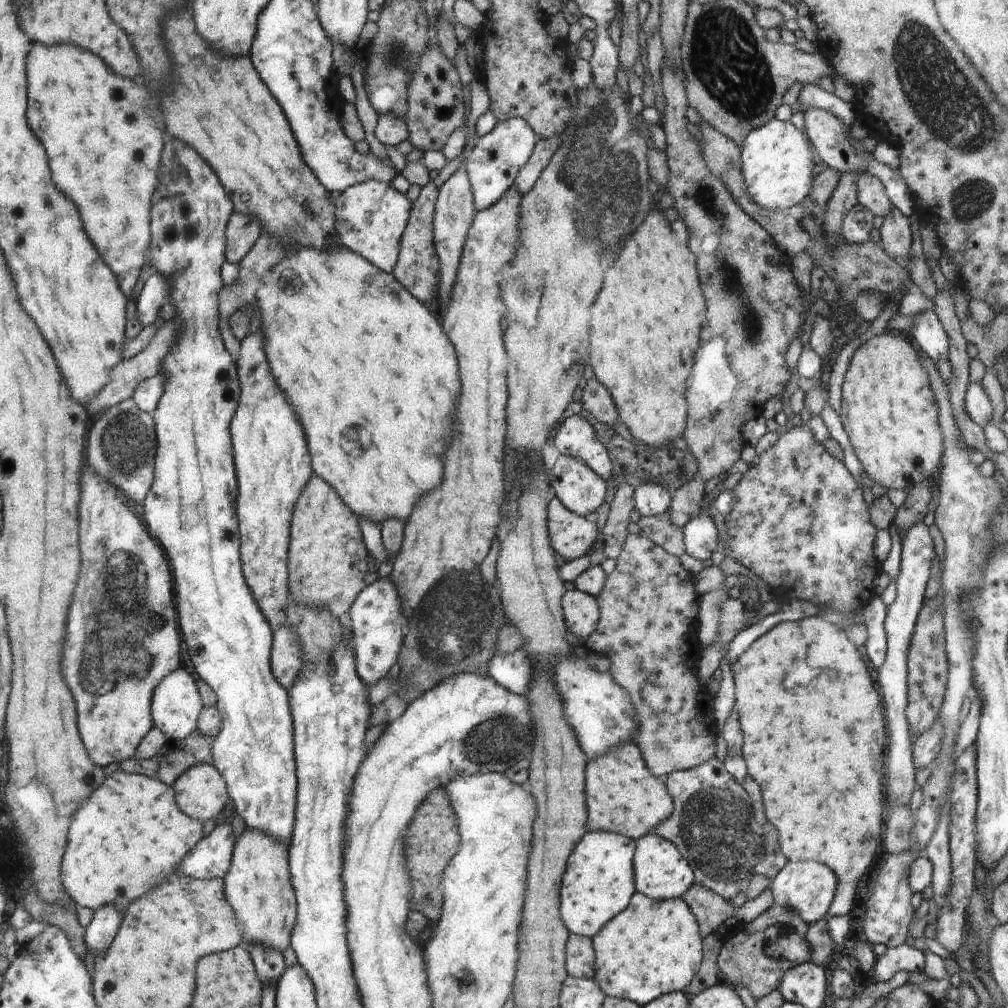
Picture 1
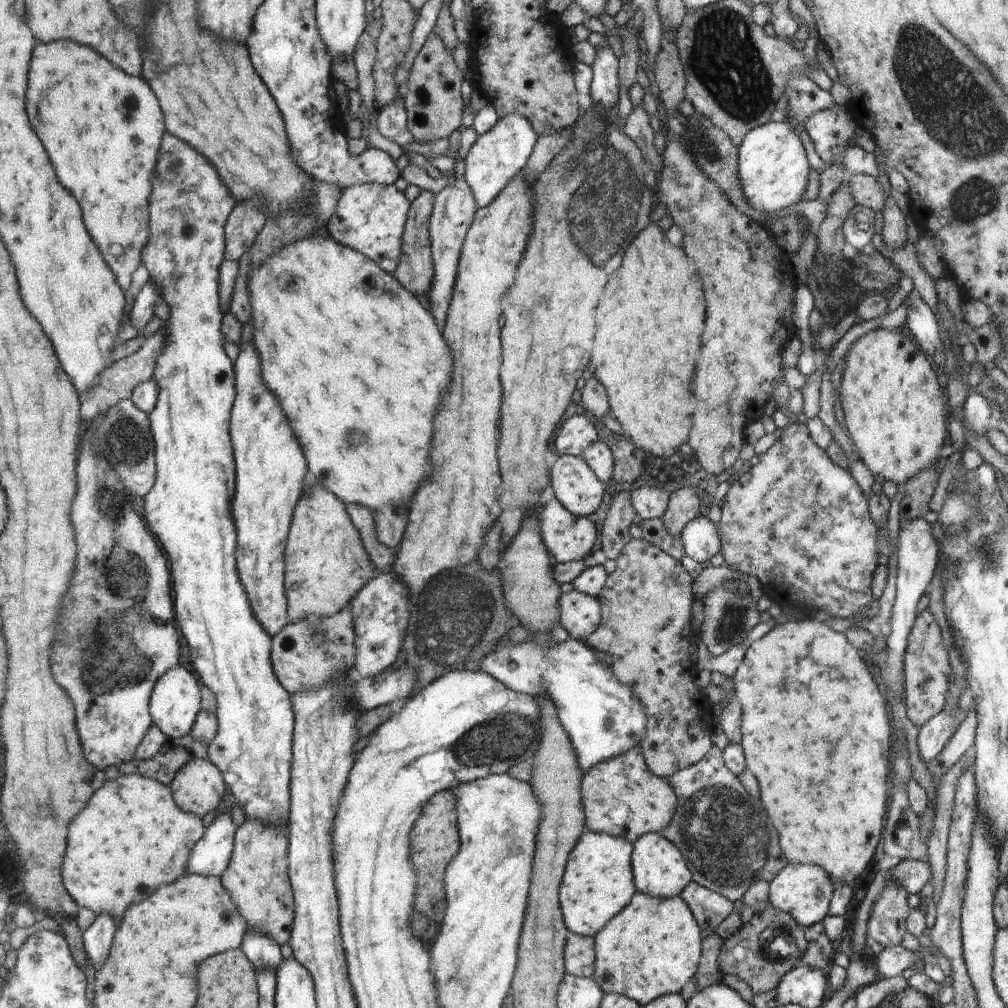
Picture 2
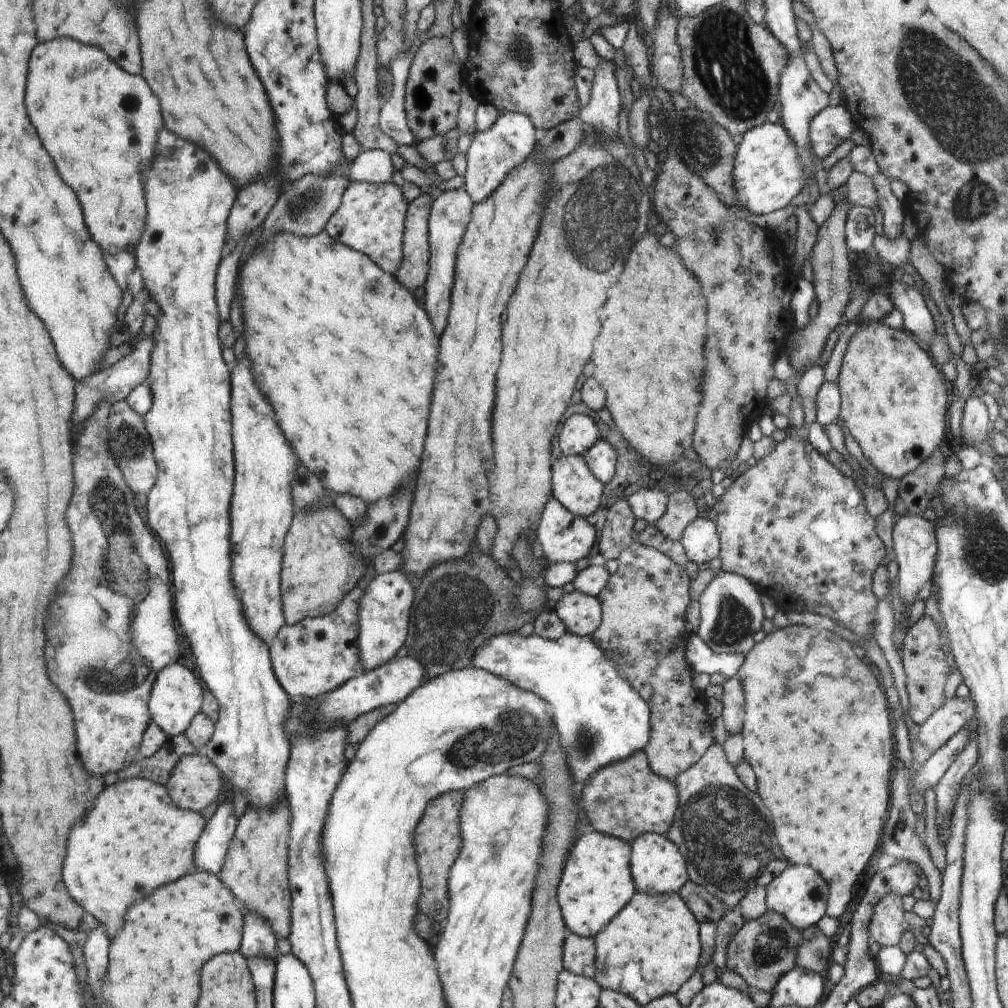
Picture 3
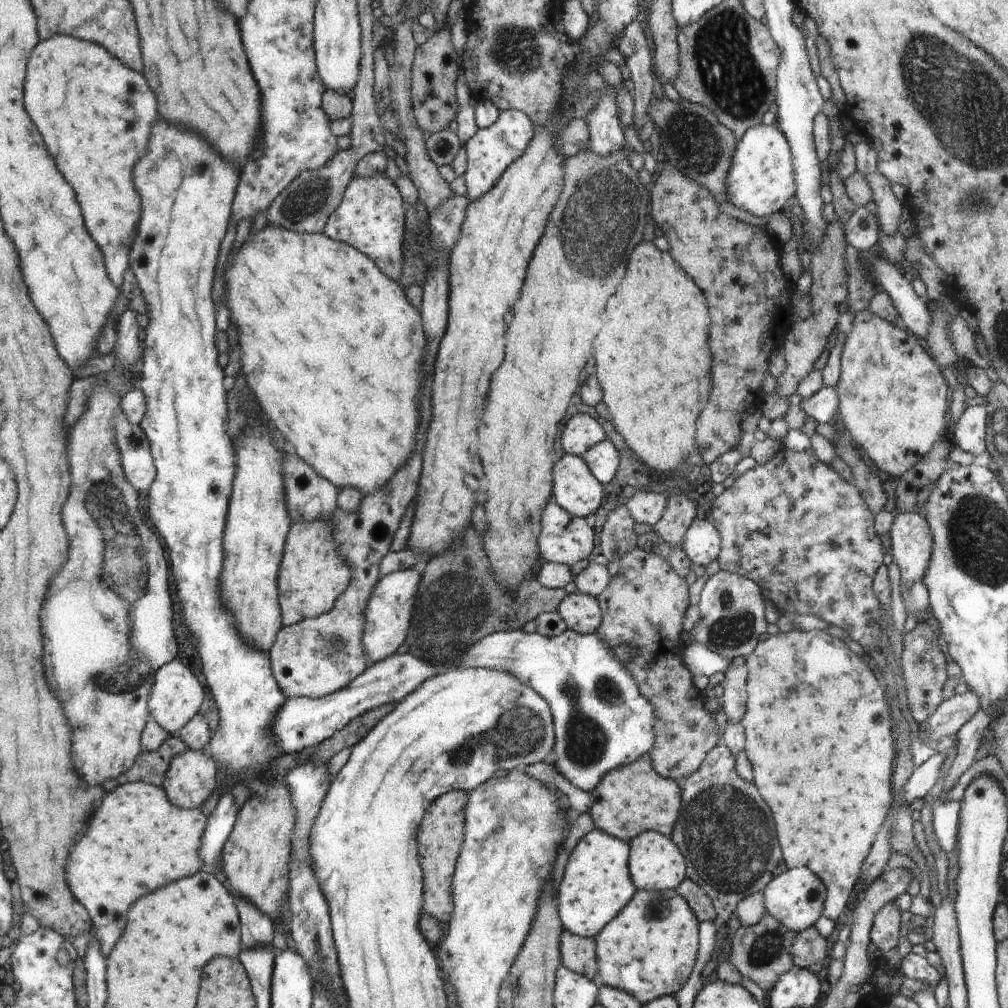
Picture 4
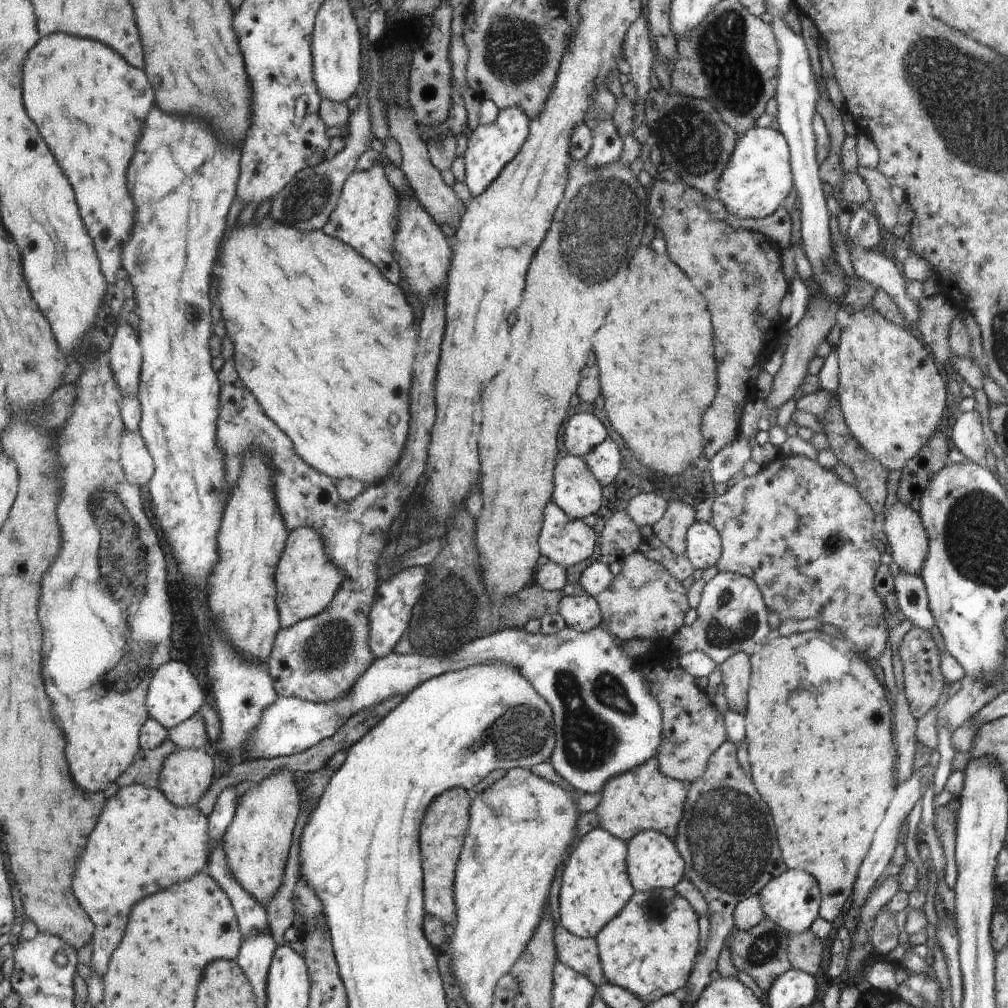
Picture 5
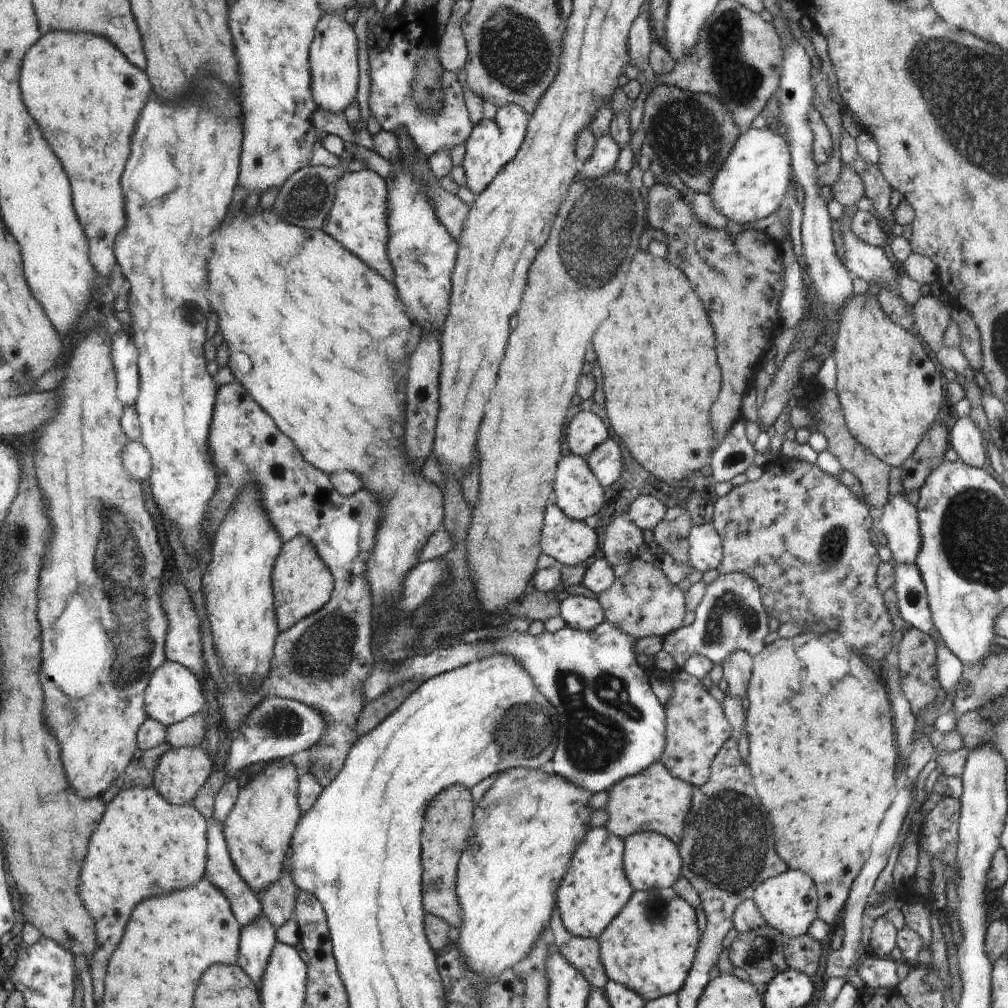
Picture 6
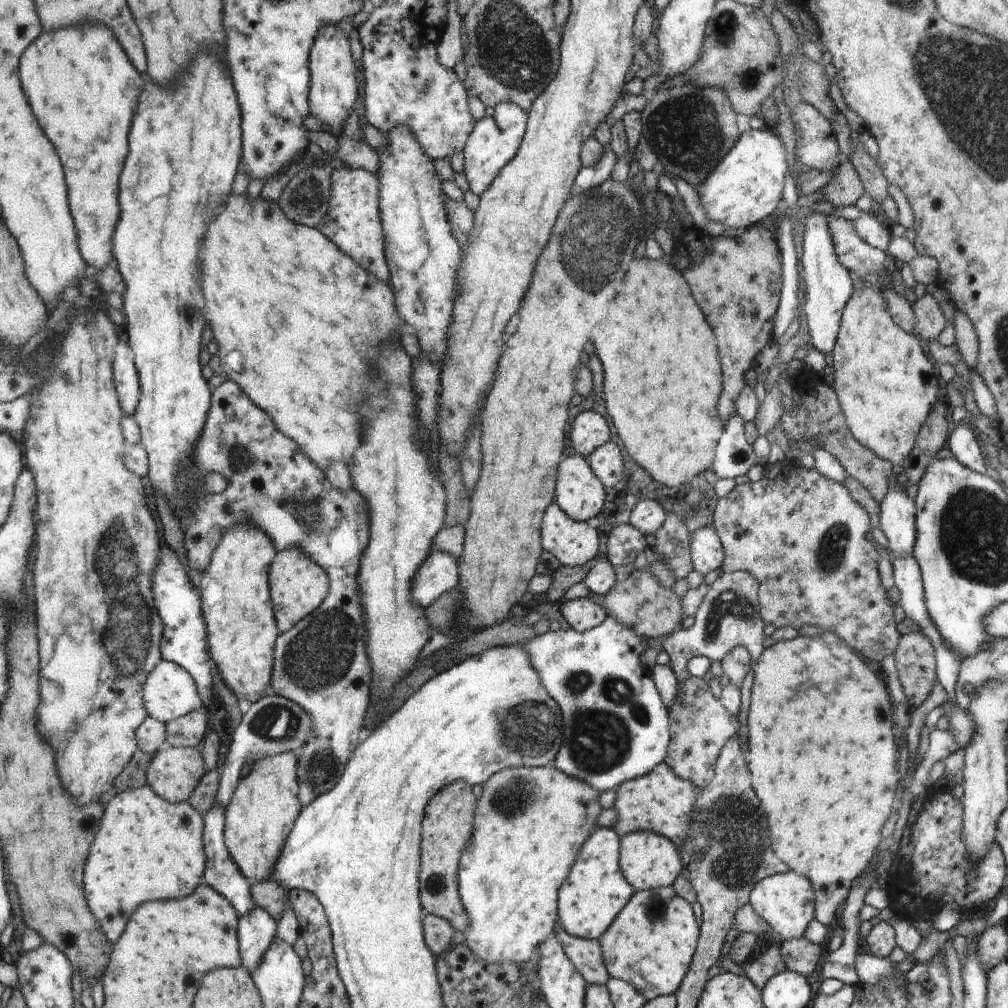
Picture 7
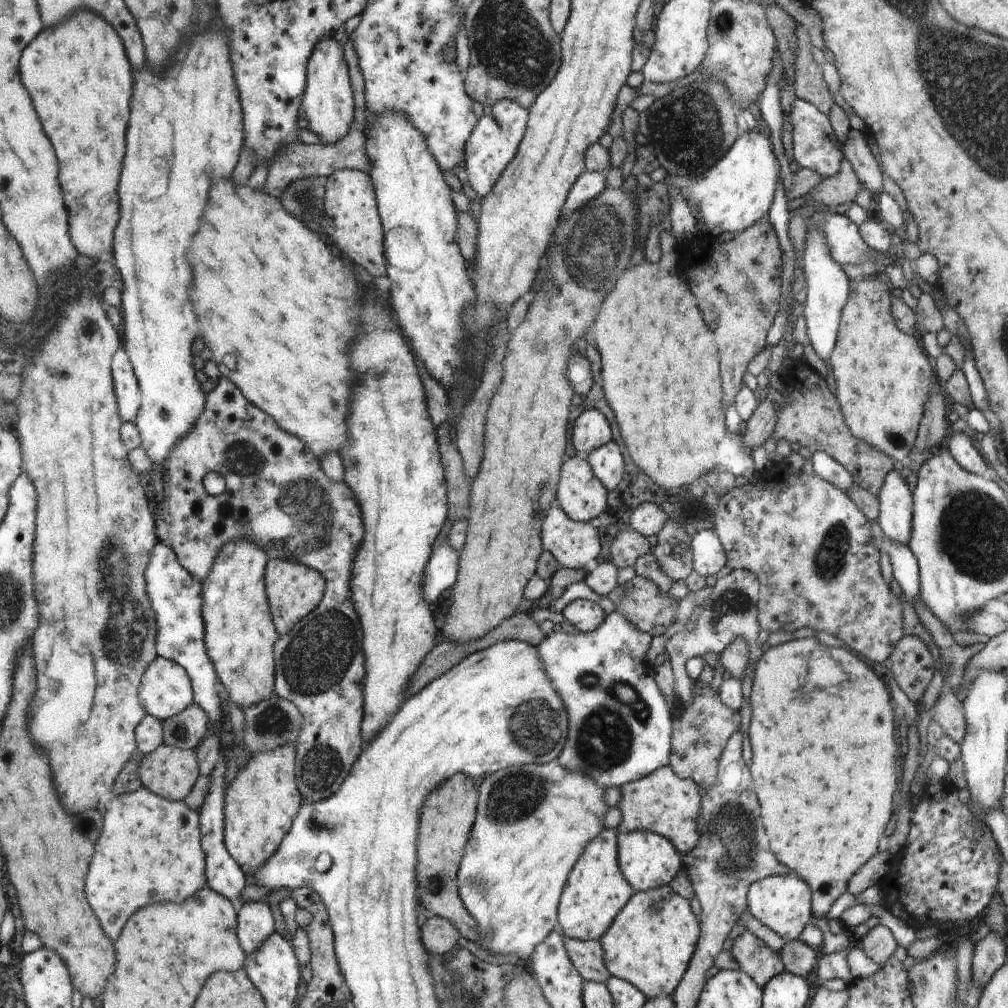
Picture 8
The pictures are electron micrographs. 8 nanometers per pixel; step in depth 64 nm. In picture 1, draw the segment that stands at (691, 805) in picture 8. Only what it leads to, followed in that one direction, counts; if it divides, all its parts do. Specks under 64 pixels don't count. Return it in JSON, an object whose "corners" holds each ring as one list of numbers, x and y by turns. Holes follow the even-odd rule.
{"corners":[[634,742,624,744,620,748,612,748,612,752,608,752,606,756,592,760,592,764,587,763,586,795,587,808,590,813,586,826,588,831,608,831,632,837,632,840,637,841,648,832,654,831,664,820,670,819,675,810,674,798,671,796,665,780,656,777,647,768,642,750]]}

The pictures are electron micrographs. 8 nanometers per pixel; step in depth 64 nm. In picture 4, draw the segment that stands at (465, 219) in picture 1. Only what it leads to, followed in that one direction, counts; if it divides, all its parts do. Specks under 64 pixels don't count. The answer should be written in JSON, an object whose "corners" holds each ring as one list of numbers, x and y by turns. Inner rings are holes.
{"corners":[[454,195,450,200,444,200,434,212,430,213,427,224,431,225,432,240,435,241,436,248,440,248,440,260,436,268,427,270,426,282,421,284,423,288,422,306,420,312,423,315,423,324,426,328,428,324,428,338,432,338,432,344,428,348,428,360,426,360,426,384,422,390,424,404,420,404,420,414,424,424,420,426,420,448,416,448,416,456,410,458,408,466,400,467,391,482,384,488,374,494,362,496,360,506,354,512,346,512,339,506,338,489,331,481,322,477,307,463,302,460,293,450,293,447,287,442,282,433,267,419,263,419,257,406,252,404,248,406,248,400,236,392,233,385,228,389,228,404,230,404,230,436,234,444,238,446,240,434,244,428,252,424,252,420,264,422,275,443,283,451,284,460,283,475,286,477,286,491,284,496,287,501,287,509,291,515,291,524,295,522,304,522,307,519,332,520,332,536,335,536,336,548,339,549,339,555,347,560,348,568,354,570,354,576,351,584,343,594,336,599,335,606,330,612,316,618,308,618,294,625,283,625,279,631,278,638,269,652,271,659,271,669,279,687,283,689,284,696,287,698,308,697,311,699,324,698,333,692,338,692,346,688,352,680,363,674,369,666,369,657,363,648,363,636,366,630,366,614,369,603,372,600,375,586,384,578,382,574,383,559,387,558,387,552,390,550,390,544,394,539,394,534,402,522,402,516,406,514,410,502,414,500,419,492,419,480,423,474,423,456,424,442,426,434,431,424,432,412,430,412,430,372,432,372,432,362,438,352,440,341,444,336,447,326,448,316,448,256,454,242,460,234,464,214,468,208,470,200,468,197]]}

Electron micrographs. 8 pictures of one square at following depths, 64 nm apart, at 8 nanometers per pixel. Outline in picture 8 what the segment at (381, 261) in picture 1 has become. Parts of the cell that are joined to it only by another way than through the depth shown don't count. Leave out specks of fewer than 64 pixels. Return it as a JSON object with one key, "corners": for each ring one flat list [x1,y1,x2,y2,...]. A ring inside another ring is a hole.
{"corners":[[340,169,327,176,322,221,324,234,338,246,344,258,370,272,372,277,386,276,384,231,378,214,375,185,371,173,358,169]]}

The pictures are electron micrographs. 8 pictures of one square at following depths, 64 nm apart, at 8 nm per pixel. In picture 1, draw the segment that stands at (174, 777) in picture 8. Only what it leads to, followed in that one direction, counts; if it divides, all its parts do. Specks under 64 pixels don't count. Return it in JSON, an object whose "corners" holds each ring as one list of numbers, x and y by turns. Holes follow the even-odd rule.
{"corners":[[198,764,173,787,183,811,203,822,220,818,231,799,226,777,215,764]]}

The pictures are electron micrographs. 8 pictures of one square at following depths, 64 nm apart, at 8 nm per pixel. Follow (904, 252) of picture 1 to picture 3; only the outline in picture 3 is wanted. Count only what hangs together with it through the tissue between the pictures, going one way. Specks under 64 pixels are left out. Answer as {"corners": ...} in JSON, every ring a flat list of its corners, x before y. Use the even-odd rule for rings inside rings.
{"corners":[[878,172,876,176,872,176,872,184,878,192,878,208,883,216,883,234,886,238,894,240,902,233,902,224,904,224,904,212,902,204,898,198,892,193,890,188,891,180]]}

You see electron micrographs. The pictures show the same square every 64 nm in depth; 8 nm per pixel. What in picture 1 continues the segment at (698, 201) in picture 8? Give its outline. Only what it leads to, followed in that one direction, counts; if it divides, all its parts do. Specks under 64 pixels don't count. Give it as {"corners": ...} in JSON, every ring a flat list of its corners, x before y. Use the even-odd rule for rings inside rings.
{"corners":[[778,119,769,120,747,136,746,142,740,148,742,178,750,198,758,206,768,210,786,210,806,198,814,178,814,150,808,139,789,120]]}

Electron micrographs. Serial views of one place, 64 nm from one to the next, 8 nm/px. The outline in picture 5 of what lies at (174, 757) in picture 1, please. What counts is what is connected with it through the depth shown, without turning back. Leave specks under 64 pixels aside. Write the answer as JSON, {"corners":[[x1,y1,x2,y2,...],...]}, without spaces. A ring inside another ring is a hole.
{"corners":[[168,739,154,750,141,749,135,763,117,780,117,783,120,787,133,784,148,785,150,788,160,787,168,756,179,749,179,744,172,739]]}

